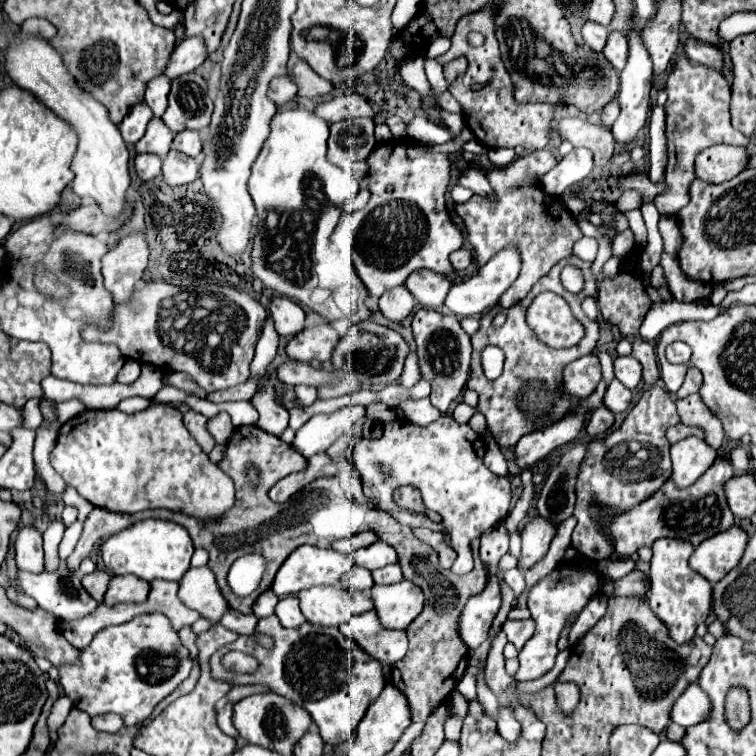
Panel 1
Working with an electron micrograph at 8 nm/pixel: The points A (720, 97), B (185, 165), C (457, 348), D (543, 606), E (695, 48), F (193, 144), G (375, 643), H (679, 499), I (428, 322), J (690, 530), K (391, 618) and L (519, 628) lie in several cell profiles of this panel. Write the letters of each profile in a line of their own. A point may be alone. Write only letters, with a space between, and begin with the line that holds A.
A
B
C I
D
E
F
G
H J
K
L

